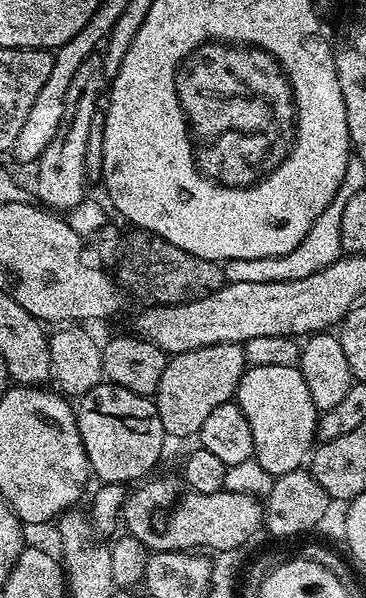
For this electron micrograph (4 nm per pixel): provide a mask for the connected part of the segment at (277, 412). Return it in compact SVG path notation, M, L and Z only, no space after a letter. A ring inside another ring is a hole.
M245 367L236 387L234 402L242 414L246 414L246 422L250 422L256 451L254 458L271 476L290 474L309 459L316 440L318 413L299 367Z

